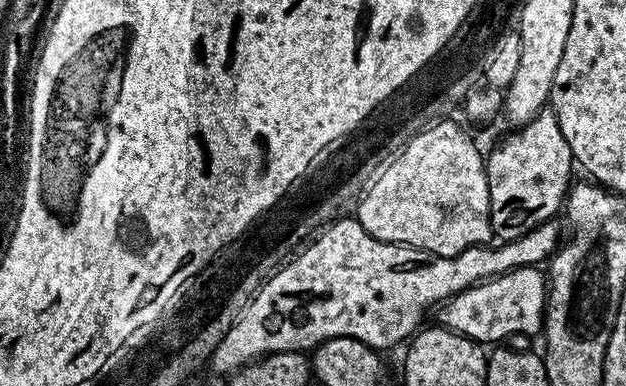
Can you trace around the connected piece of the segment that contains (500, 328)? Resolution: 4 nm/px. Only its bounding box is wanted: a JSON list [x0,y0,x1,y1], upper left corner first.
[440,266,547,345]

